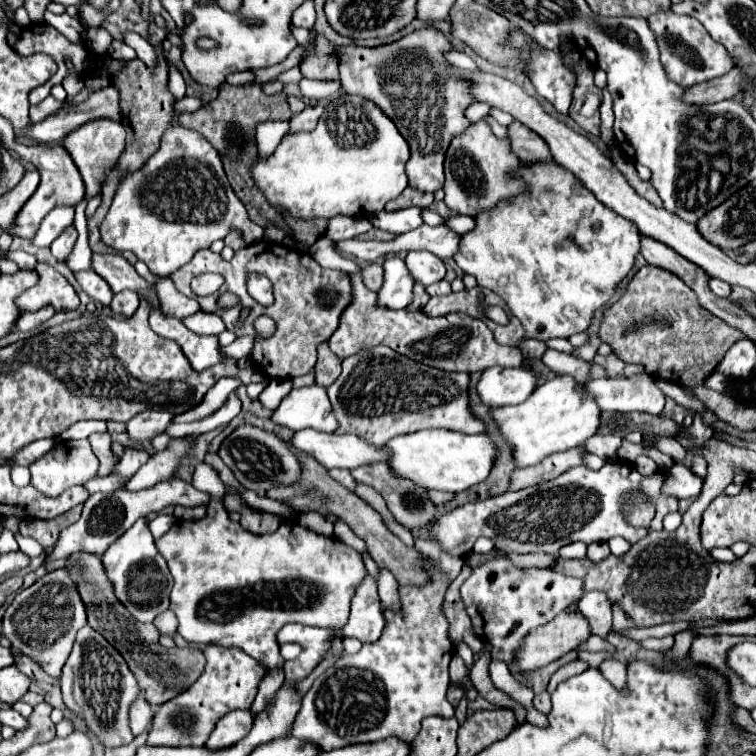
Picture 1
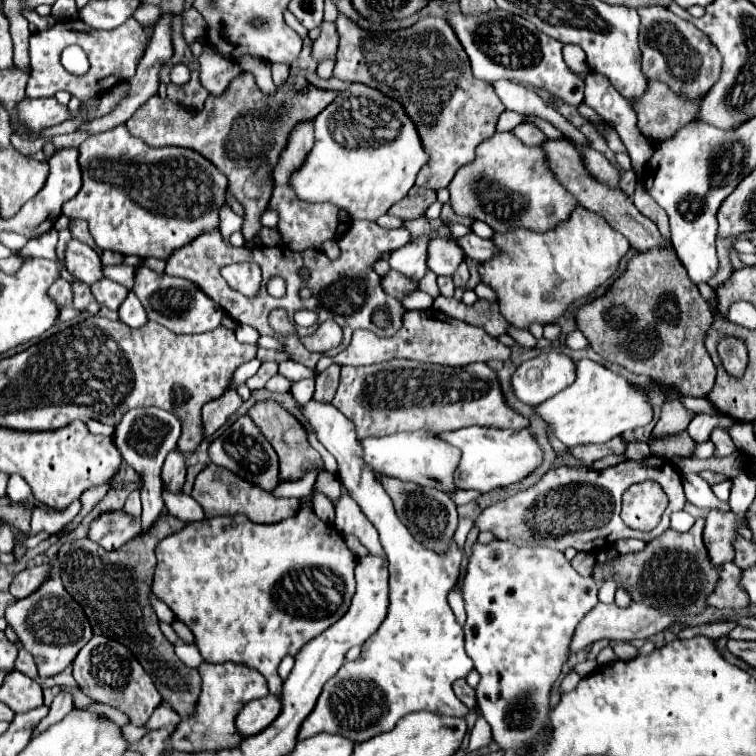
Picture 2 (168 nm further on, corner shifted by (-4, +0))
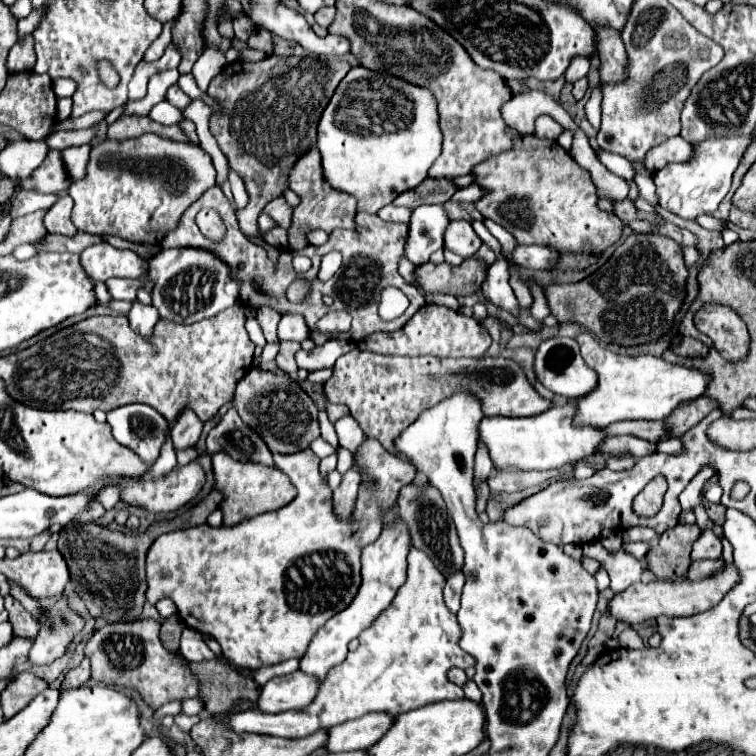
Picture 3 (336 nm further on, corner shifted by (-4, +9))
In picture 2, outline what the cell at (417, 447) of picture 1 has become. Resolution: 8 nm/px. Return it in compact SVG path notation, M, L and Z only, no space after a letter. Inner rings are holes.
M466 427L450 433L442 433L442 439L462 451L460 467L458 467L458 487L460 489L478 489L482 493L508 487L532 475L544 453L536 441L536 437L528 429L488 429L488 427Z

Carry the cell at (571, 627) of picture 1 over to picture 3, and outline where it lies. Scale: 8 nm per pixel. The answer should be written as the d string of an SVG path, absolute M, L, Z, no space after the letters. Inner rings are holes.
M726 564L724 572L696 582L692 580L654 580L650 584L636 582L608 602L608 614L612 614L618 622L624 622L628 626L638 626L648 620L654 622L658 616L692 616L716 606L736 582L738 572L732 564Z

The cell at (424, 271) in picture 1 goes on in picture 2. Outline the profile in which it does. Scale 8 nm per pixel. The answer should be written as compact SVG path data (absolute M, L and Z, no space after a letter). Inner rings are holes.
M436 237L430 241L428 269L432 269L436 275L454 275L462 261L464 251L454 237Z

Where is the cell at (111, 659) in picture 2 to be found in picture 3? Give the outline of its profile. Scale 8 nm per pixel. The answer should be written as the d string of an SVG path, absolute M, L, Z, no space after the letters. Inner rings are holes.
M136 620L130 624L106 624L98 628L86 642L84 654L90 660L92 680L106 686L124 686L136 690L142 700L158 708L170 700L184 700L198 696L198 680L190 674L182 662L170 654L158 638L160 622L156 620Z

